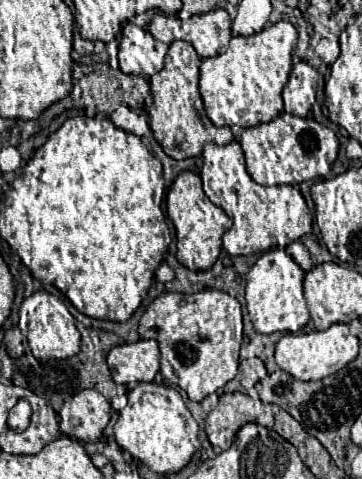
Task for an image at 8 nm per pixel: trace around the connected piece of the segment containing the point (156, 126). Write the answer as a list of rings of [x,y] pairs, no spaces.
[[[174,41],[170,43],[170,49],[166,53],[164,67],[150,77],[150,93],[152,106],[148,109],[148,125],[154,131],[156,141],[162,145],[164,153],[172,159],[188,159],[198,157],[202,153],[204,143],[212,141],[216,145],[228,145],[234,135],[230,127],[216,127],[202,105],[200,93],[198,93],[198,67],[200,57],[194,51],[194,47],[186,41]]]

